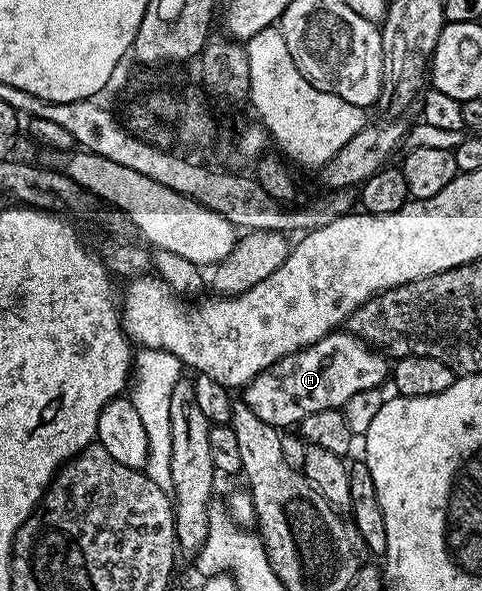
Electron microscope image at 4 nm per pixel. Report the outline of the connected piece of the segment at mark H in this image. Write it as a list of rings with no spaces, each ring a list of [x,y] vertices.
[[[336,330],[308,348],[302,348],[300,352],[281,358],[273,366],[254,376],[247,387],[242,389],[241,399],[247,403],[249,410],[253,410],[253,414],[257,414],[257,418],[261,418],[261,422],[269,422],[275,428],[286,430],[290,424],[291,427],[298,426],[305,418],[309,418],[309,414],[317,414],[317,410],[342,409],[343,404],[349,402],[349,398],[353,398],[353,394],[380,387],[386,376],[388,379],[388,357],[359,337],[352,336],[350,331]]]

